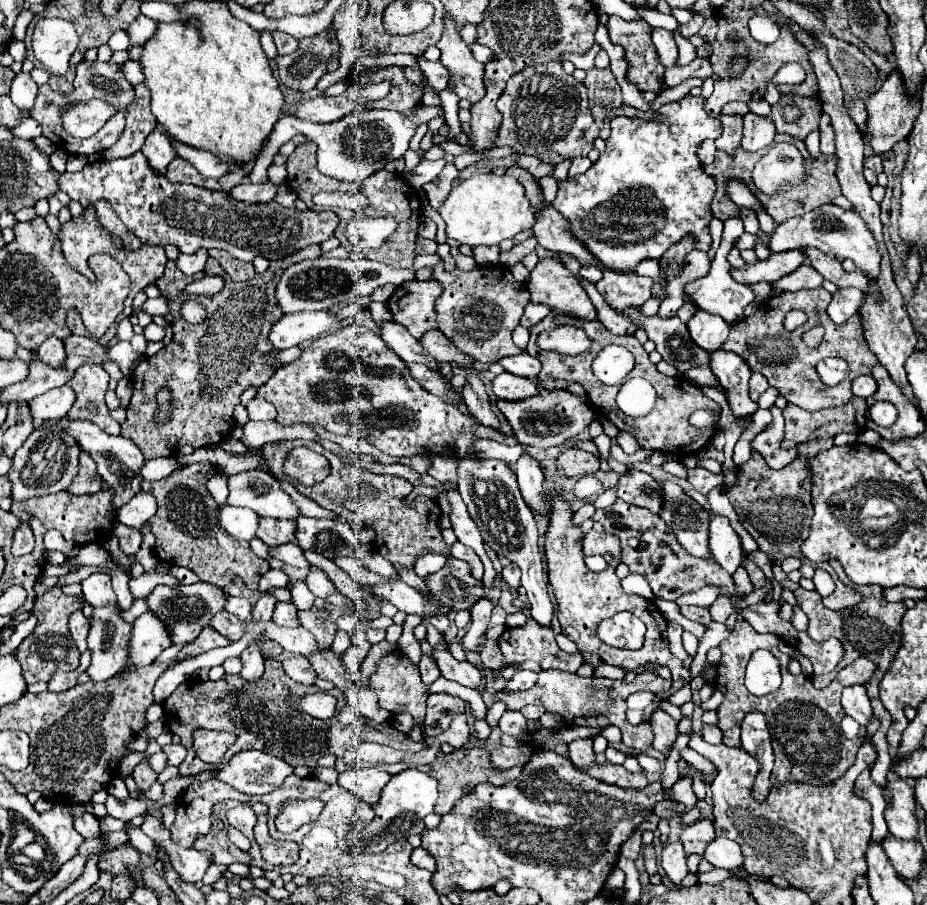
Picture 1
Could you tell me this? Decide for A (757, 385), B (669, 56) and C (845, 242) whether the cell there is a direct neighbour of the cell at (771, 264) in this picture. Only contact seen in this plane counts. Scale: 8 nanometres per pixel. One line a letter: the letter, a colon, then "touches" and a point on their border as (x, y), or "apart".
A: apart
B: apart
C: touches (786, 250)

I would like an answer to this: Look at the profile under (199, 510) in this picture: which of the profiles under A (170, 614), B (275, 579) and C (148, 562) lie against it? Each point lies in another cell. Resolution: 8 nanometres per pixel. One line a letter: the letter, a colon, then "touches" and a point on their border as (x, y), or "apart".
A: touches (211, 584)
B: touches (261, 577)
C: touches (154, 542)

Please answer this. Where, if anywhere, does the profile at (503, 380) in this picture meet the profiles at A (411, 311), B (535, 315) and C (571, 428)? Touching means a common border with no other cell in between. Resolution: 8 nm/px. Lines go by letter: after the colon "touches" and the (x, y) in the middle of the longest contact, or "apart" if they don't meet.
A: apart
B: apart
C: touches (519, 400)

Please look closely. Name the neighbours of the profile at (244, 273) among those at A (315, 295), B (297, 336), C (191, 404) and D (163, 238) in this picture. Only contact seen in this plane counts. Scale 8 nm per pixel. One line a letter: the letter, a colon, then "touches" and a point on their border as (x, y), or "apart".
A: apart
B: apart
C: touches (227, 273)
D: touches (231, 254)

